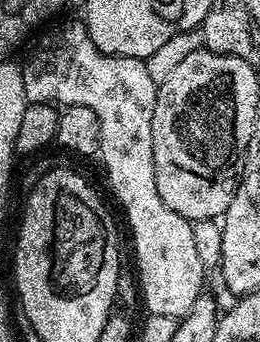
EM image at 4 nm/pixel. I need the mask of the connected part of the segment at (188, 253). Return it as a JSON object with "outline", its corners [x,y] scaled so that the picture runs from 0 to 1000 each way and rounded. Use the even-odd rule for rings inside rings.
{"outline":[[[292,58],[177,91],[142,117],[123,161],[85,181],[77,219],[112,301],[177,298],[231,316],[312,310],[377,339],[377,462],[400,471],[431,567],[462,588],[508,670],[558,909],[681,936],[704,930],[746,877],[773,868],[792,795],[754,743],[738,649],[638,599],[608,573],[608,538],[592,538],[585,365],[608,243],[577,234],[565,178],[396,158],[346,117],[319,61]]]}

